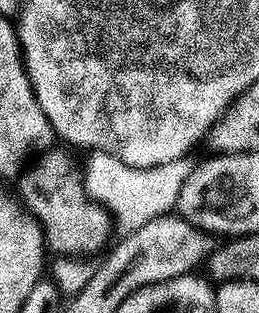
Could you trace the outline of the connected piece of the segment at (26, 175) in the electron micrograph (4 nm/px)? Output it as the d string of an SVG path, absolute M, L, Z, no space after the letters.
M52 147L38 154L17 178L18 200L43 228L43 240L52 254L60 257L87 257L113 237L111 214L92 201L83 186L80 166L66 153L66 148Z

